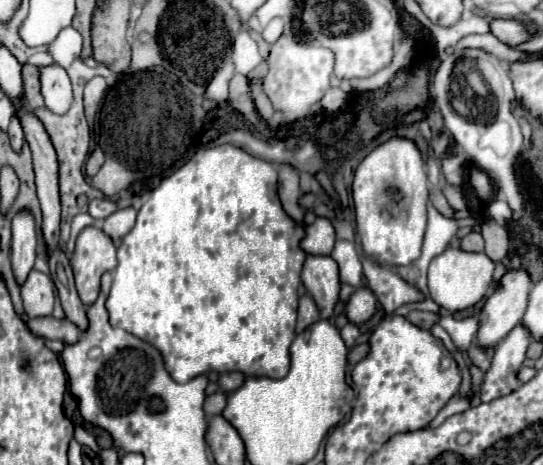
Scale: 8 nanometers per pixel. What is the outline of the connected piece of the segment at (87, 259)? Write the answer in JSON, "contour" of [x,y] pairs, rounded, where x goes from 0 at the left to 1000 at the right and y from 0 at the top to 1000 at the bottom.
{"contour":[[[162,488],[140,518],[133,561],[140,622],[155,656],[177,647],[184,630],[184,596],[214,574],[214,531],[206,514],[180,488]]]}

